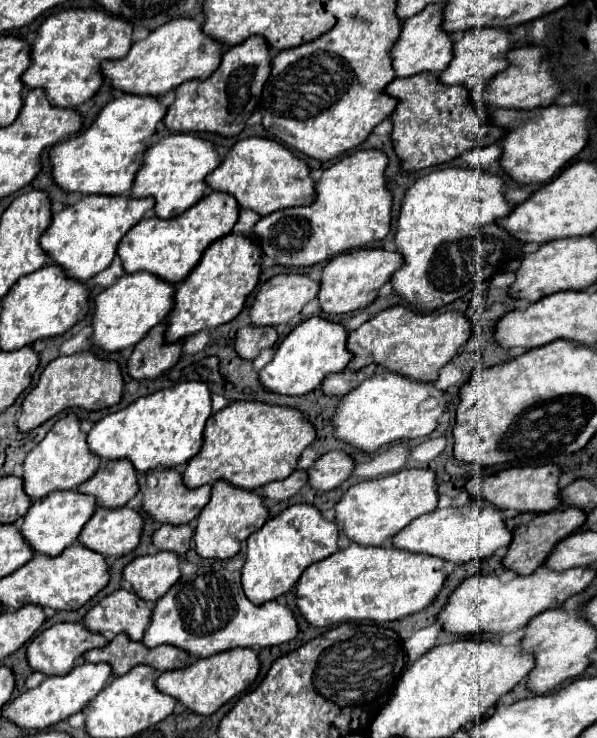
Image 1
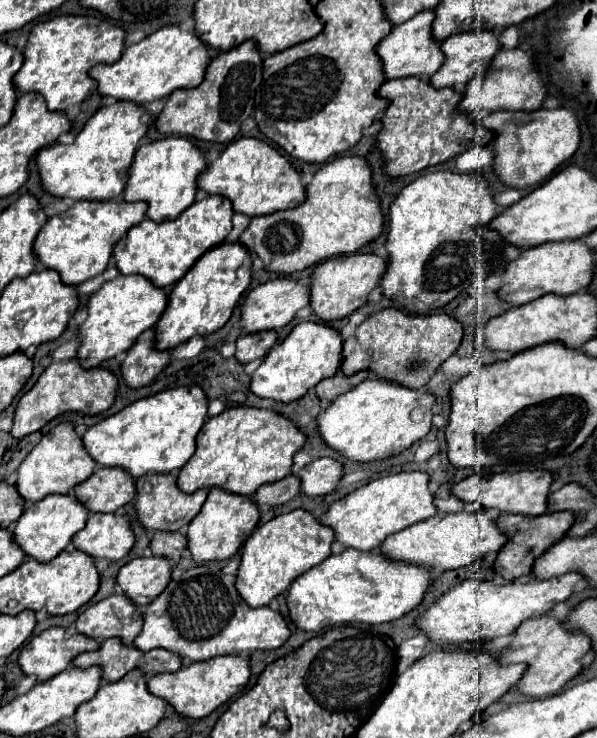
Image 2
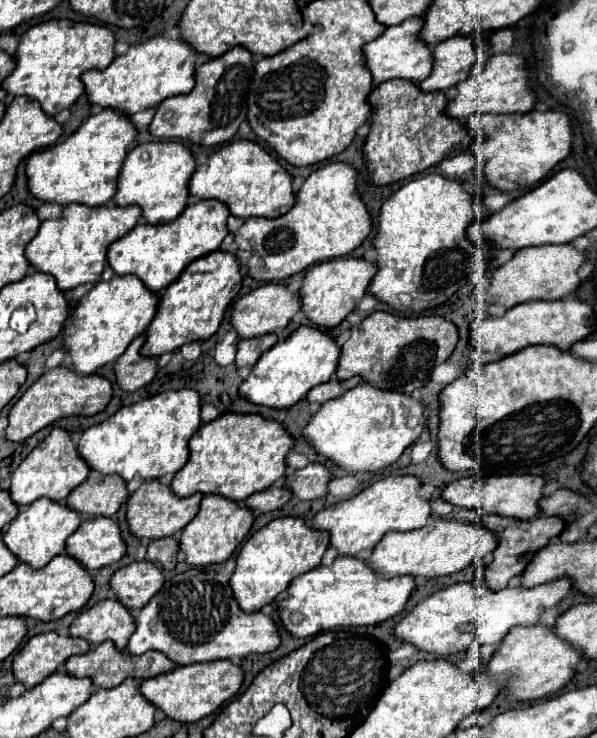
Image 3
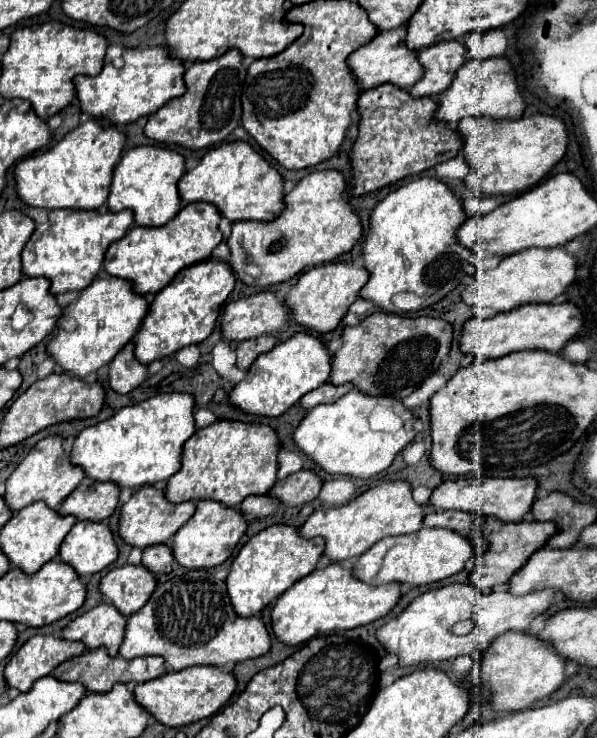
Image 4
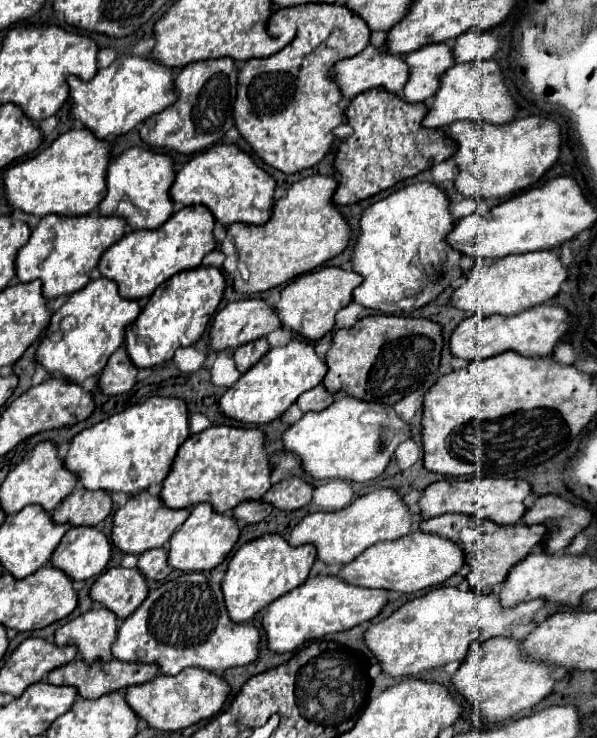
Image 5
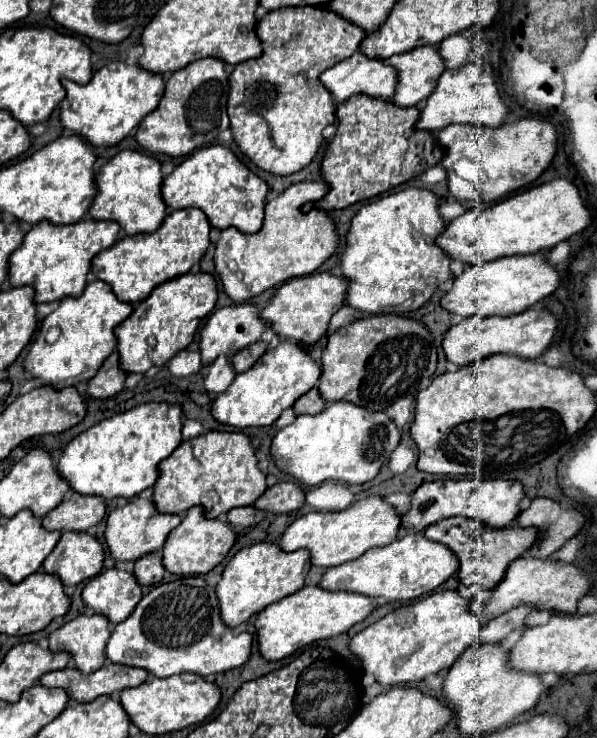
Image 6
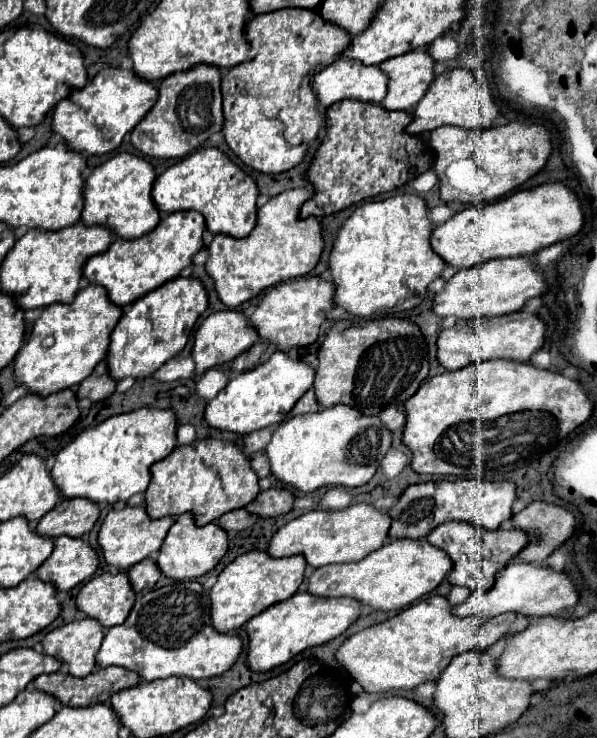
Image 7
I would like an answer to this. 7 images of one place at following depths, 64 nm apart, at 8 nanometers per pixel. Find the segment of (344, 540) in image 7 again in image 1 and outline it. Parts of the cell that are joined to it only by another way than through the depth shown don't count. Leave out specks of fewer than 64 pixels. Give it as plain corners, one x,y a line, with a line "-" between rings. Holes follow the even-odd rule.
400,470
396,474
354,484
336,506
336,522
350,540
362,546
382,546
414,518
436,510
436,506
436,474
432,470

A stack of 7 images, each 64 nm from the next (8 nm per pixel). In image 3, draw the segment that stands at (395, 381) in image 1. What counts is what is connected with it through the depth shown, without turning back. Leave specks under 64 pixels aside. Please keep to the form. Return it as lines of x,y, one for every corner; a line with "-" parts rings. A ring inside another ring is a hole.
362,382
336,400
324,402
306,424
304,436
318,454
334,460
338,466
352,472
374,472
396,462
396,458
400,458
400,454
424,432
424,408
424,402
410,394
370,388
368,382

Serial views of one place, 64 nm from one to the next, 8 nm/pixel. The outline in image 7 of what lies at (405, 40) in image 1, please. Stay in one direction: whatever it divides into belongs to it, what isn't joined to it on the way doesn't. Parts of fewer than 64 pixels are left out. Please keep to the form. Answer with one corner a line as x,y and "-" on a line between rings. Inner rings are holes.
336,60
334,64
330,64
312,78
312,88
316,90
318,100
324,108
346,98
380,104
388,92
388,76
384,76
378,66
364,66
358,60

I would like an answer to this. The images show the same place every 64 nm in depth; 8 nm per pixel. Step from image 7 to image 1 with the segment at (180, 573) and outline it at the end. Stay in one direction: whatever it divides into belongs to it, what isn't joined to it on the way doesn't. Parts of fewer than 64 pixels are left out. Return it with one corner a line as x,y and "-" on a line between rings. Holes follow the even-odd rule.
218,480
212,486
212,498
204,506
204,510
198,516
194,536
196,536
196,552
202,558
230,558
242,550
242,544
256,530
264,526
268,520
268,508
264,496
256,490
244,490
238,486
232,486
226,480

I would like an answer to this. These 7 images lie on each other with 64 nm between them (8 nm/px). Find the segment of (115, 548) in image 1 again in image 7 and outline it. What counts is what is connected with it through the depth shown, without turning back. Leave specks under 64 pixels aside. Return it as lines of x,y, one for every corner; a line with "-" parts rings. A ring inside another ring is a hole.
60,536
54,540
54,552
38,568
38,578
52,582
58,590
70,590
92,578
98,564
98,552
86,540

